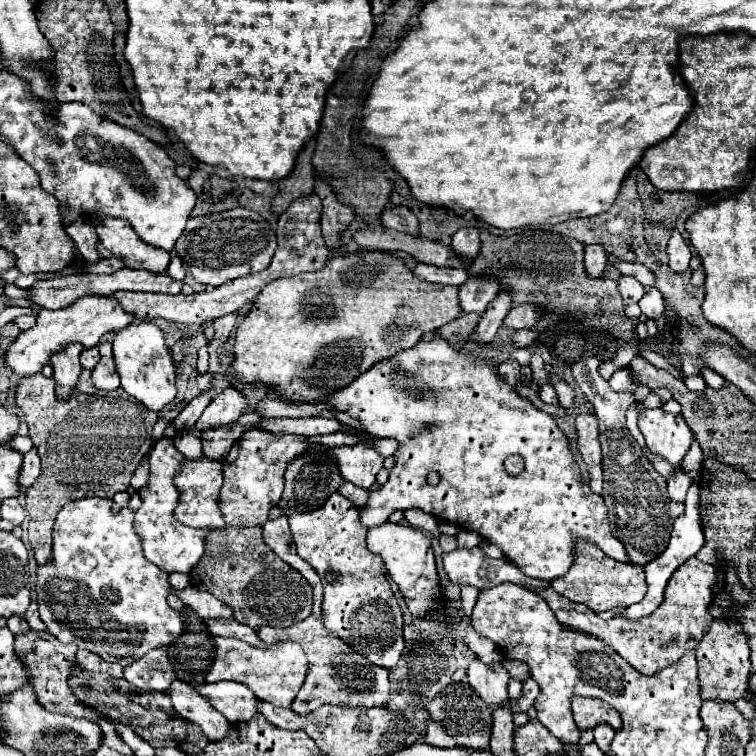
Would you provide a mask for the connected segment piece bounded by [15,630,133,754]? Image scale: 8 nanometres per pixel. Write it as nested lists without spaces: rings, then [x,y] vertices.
[[[29,630],[25,634],[17,634],[15,636],[15,652],[17,652],[19,660],[25,664],[27,672],[29,672],[29,684],[33,686],[35,696],[37,696],[37,700],[41,702],[41,706],[45,710],[55,712],[55,714],[67,714],[67,716],[75,716],[75,718],[93,720],[103,730],[103,744],[105,746],[109,746],[109,748],[113,748],[113,750],[117,750],[121,754],[133,754],[131,748],[115,732],[115,726],[111,722],[103,720],[103,716],[95,708],[89,708],[87,704],[83,704],[73,694],[73,690],[69,688],[67,680],[71,676],[71,668],[77,664],[77,660],[75,660],[77,646],[57,642],[57,638],[53,638],[53,634],[49,634],[49,632],[33,632],[33,630]]]

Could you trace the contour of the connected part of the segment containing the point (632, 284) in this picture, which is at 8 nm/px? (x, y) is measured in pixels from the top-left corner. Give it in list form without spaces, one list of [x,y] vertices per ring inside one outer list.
[[[621,276],[617,290],[619,290],[619,294],[623,296],[625,304],[635,304],[635,302],[639,302],[639,298],[645,294],[645,288],[643,288],[637,280],[633,280],[631,276]]]

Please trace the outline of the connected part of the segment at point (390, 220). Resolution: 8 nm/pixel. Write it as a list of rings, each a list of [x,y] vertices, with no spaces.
[[[407,206],[387,208],[381,216],[381,224],[391,228],[391,230],[405,232],[405,234],[411,234],[411,236],[419,234],[419,220],[415,218],[415,214]]]

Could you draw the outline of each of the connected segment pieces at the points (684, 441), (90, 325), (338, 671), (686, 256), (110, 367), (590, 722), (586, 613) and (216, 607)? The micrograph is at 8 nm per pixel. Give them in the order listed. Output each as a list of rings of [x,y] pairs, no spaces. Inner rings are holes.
[[[663,408],[643,410],[639,414],[639,430],[649,450],[665,456],[671,466],[681,464],[693,442],[693,432],[689,430],[683,416],[669,414]]]
[[[83,296],[71,306],[61,310],[39,310],[37,324],[25,330],[7,350],[7,368],[19,376],[37,374],[45,364],[49,364],[51,354],[63,350],[69,342],[81,342],[85,348],[93,348],[101,342],[107,332],[117,332],[135,320],[133,314],[125,312],[117,298],[113,296]]]
[[[309,616],[303,622],[289,626],[289,628],[263,626],[261,630],[257,630],[257,634],[261,636],[263,642],[269,642],[269,644],[283,642],[283,640],[299,642],[309,658],[309,672],[307,672],[305,684],[291,704],[291,710],[295,714],[307,716],[321,704],[365,706],[365,708],[387,706],[387,702],[389,702],[389,670],[375,666],[369,660],[363,664],[361,656],[349,644],[345,644],[339,636],[331,634],[323,626],[323,622],[319,622],[315,616]]]
[[[673,230],[669,244],[667,244],[667,254],[669,254],[669,268],[675,272],[685,272],[689,268],[689,260],[691,260],[691,250],[687,246],[687,242],[681,238],[681,234],[677,230]]]
[[[109,342],[99,344],[99,352],[101,352],[101,362],[95,366],[93,370],[93,386],[97,390],[117,390],[119,388],[119,374],[117,374],[117,366],[113,360],[113,350]]]
[[[573,698],[573,718],[579,730],[593,730],[599,724],[609,724],[615,732],[621,730],[619,712],[597,698]]]
[[[695,556],[689,558],[685,564],[681,564],[673,572],[673,576],[665,588],[663,604],[657,608],[657,612],[653,612],[649,618],[643,618],[641,622],[625,622],[623,618],[603,620],[585,604],[575,604],[575,602],[559,596],[551,586],[533,588],[533,590],[545,598],[545,602],[549,604],[549,608],[555,612],[557,620],[563,626],[577,628],[581,632],[601,638],[605,644],[613,646],[621,654],[621,658],[625,658],[633,668],[637,668],[645,676],[651,676],[651,674],[661,672],[663,668],[675,664],[687,650],[695,650],[697,644],[701,642],[705,626],[713,620],[709,616],[707,608],[713,598],[711,590],[713,590],[715,578],[717,578],[717,568],[713,564],[705,564],[705,562],[697,560]]]
[[[187,586],[183,590],[171,588],[171,592],[177,594],[183,600],[183,604],[193,608],[203,620],[207,620],[207,618],[231,618],[233,616],[229,606],[225,606],[221,600],[213,598],[213,594],[197,590],[195,586]]]

